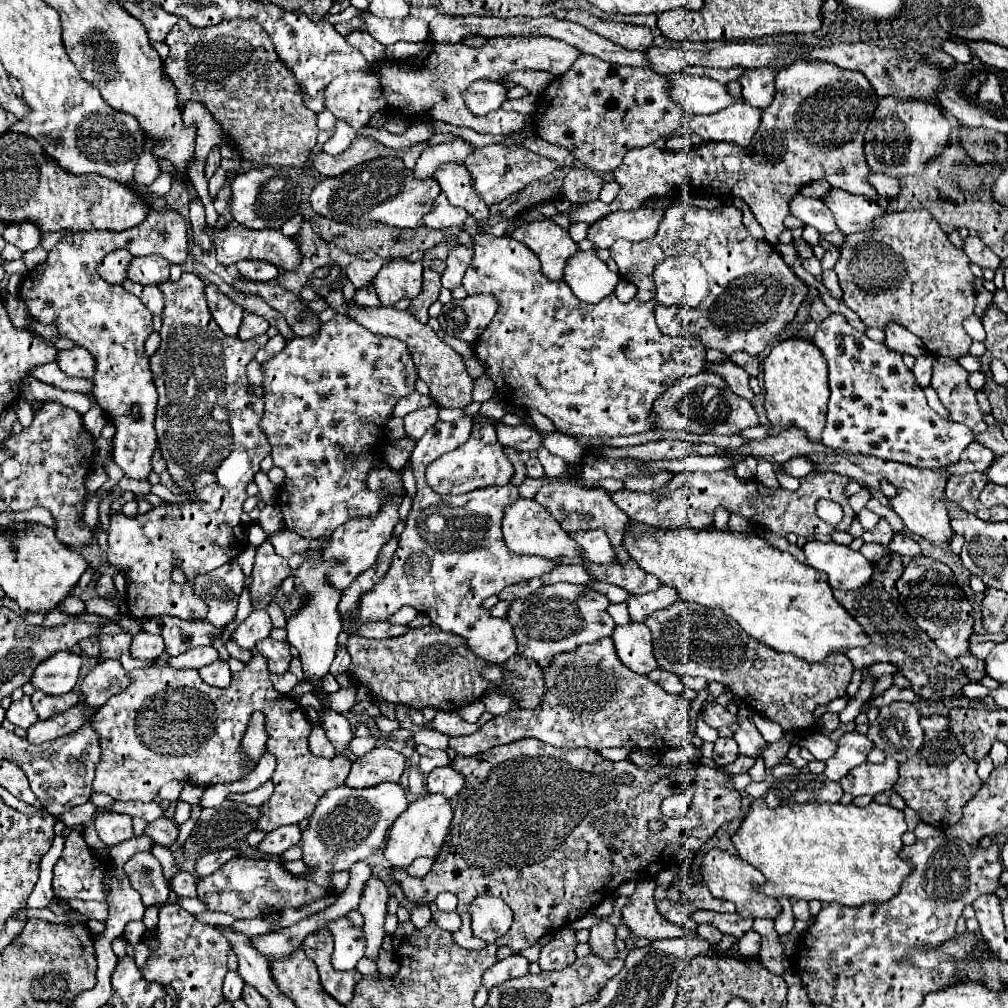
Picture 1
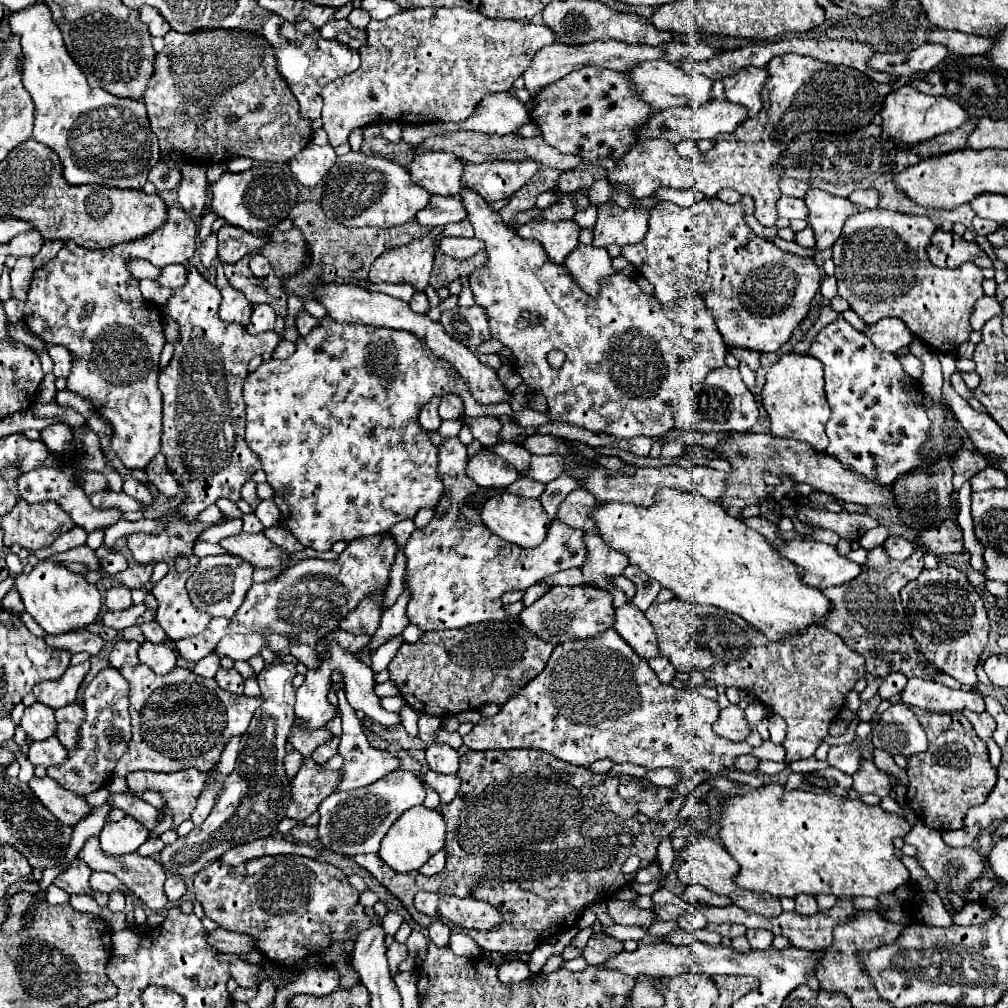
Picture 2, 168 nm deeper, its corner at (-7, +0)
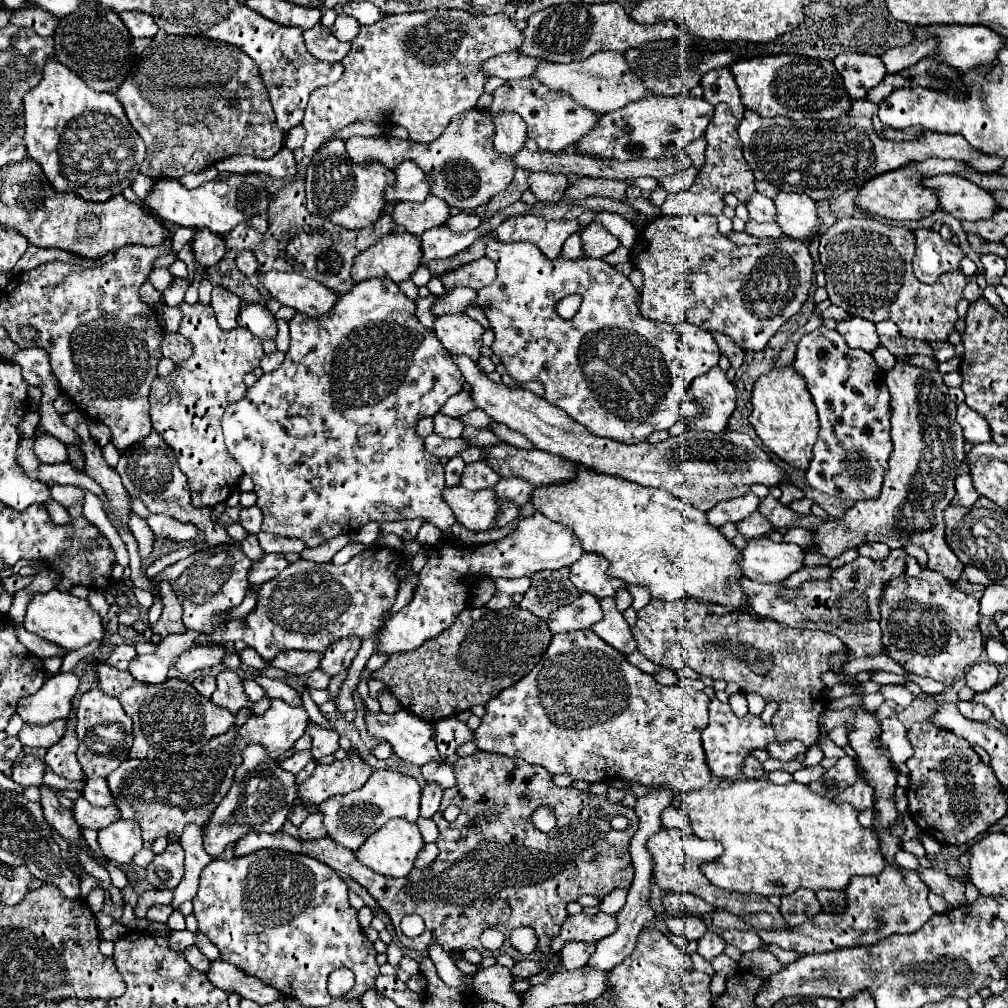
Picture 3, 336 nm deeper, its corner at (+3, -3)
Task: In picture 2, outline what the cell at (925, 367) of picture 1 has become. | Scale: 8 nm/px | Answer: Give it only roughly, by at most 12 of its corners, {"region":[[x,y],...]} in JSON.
{"region":[[912,353],[898,357],[912,379],[922,377],[922,361]]}

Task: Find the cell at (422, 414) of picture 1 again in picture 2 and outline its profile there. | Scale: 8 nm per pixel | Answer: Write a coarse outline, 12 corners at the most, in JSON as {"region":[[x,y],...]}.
{"region":[[442,397],[442,419],[458,419],[464,413],[460,397]]}

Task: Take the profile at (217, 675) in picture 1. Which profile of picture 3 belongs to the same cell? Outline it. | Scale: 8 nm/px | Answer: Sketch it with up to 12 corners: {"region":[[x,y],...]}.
{"region":[[230,668],[216,676],[218,686],[210,698],[236,714],[250,700],[242,678]]}

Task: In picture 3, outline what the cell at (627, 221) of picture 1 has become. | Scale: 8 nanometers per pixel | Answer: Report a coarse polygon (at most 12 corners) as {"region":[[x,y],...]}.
{"region":[[600,222],[580,232],[588,258],[604,258],[620,246]]}

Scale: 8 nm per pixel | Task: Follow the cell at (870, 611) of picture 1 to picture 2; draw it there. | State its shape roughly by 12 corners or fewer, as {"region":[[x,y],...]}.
{"region":[[956,525],[924,531],[906,561],[876,547],[860,577],[824,589],[824,627],[866,671],[932,679],[900,589],[924,555],[958,553]]}

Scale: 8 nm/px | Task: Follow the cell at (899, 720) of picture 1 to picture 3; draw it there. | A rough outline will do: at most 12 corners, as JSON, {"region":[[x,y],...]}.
{"region":[[890,716],[880,722],[878,744],[892,764],[912,756],[906,726]]}

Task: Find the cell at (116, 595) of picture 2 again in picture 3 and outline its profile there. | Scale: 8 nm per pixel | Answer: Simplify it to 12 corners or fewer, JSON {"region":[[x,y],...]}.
{"region":[[136,606],[118,612],[118,624],[132,626],[140,618]]}

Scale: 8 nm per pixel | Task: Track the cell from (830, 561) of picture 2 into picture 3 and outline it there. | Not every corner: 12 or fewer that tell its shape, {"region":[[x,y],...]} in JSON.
{"region":[[750,540],[744,576],[782,582],[804,568],[798,544]]}

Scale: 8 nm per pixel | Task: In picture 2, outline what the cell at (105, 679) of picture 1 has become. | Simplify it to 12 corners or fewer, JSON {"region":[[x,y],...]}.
{"region":[[128,681],[84,691],[80,749],[48,777],[82,797],[106,785],[132,739]]}

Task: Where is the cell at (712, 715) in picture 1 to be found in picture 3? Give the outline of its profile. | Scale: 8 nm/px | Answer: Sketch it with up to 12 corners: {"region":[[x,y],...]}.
{"region":[[710,702],[702,732],[716,778],[734,780],[754,748],[774,742],[760,716]]}

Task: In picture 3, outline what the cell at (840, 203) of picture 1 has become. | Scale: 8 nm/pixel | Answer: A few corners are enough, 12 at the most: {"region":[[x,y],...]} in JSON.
{"region":[[808,194],[776,196],[778,226],[794,240],[818,238],[824,224]]}

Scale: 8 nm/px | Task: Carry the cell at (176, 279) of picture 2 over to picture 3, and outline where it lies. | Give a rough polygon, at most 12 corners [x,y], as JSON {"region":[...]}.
{"region":[[174,278],[166,288],[164,302],[178,306],[190,286],[188,280]]}

